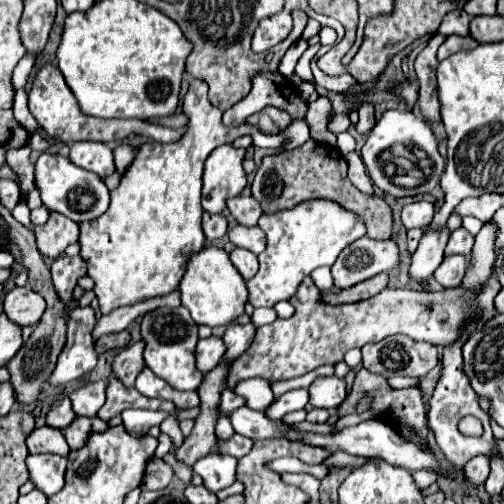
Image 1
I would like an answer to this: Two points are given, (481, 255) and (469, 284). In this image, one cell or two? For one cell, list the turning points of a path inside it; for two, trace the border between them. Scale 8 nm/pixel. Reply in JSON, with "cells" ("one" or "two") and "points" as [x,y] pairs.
{"cells":"one","points":[[476,270]]}

